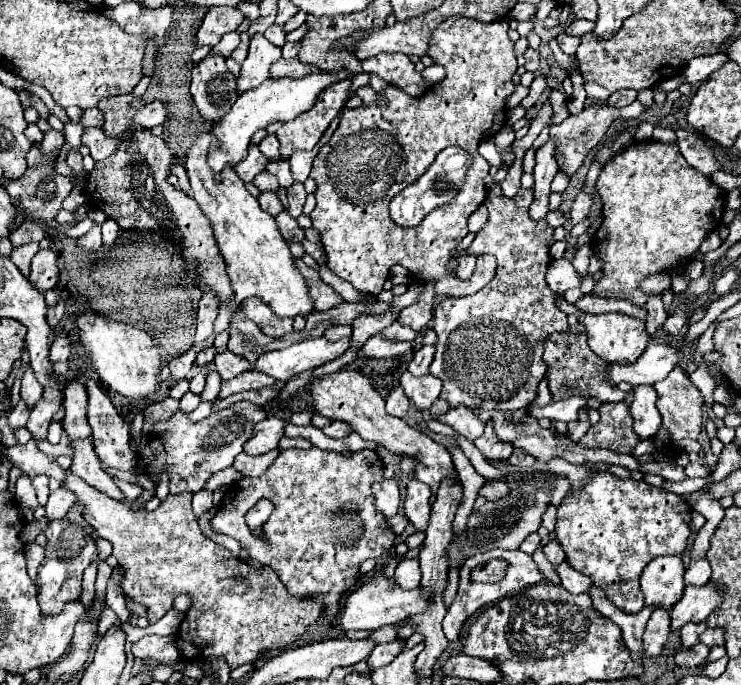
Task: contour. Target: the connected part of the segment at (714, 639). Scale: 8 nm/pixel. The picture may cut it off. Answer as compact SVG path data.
M717 626L717 628L707 628L707 630L699 636L699 640L701 640L705 646L709 646L709 648L721 646L721 644L725 644L725 630L723 630L721 626Z

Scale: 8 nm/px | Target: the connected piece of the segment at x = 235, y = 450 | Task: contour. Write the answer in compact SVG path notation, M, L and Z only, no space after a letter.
M237 402L229 406L227 410L221 410L217 414L211 414L199 424L193 424L185 412L177 412L167 422L157 424L143 424L143 438L139 444L139 464L143 468L143 474L151 478L151 474L169 472L171 474L171 494L181 492L199 492L203 490L205 482L211 478L211 474L225 470L233 464L235 456L241 452L243 442L249 440L253 428L257 422L267 418L267 410L263 406L257 406L253 402Z

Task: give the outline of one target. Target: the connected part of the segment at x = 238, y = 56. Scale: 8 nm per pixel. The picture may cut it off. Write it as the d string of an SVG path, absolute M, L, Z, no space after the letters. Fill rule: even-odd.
M243 32L243 34L241 34L241 44L233 50L231 58L237 60L237 62L243 62L243 60L247 58L247 50L249 50L249 34Z

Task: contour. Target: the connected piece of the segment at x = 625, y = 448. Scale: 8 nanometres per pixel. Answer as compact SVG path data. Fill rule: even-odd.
M605 402L599 408L599 422L591 426L591 430L579 440L581 446L587 448L607 448L613 452L631 454L639 438L631 428L631 414L625 402Z

